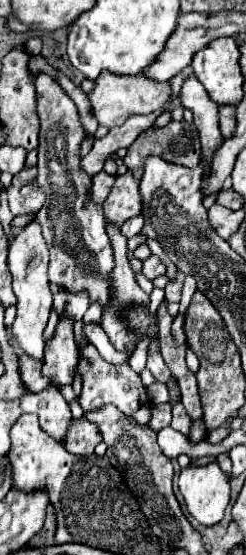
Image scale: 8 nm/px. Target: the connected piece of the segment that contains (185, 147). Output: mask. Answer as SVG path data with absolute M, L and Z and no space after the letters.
M170 121L162 129L148 129L140 133L140 137L128 147L128 153L124 157L124 163L134 179L136 175L142 175L142 157L146 155L158 155L164 161L190 169L196 167L200 163L200 143L196 127L186 121Z

